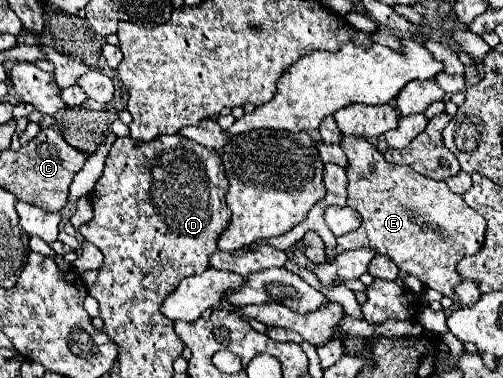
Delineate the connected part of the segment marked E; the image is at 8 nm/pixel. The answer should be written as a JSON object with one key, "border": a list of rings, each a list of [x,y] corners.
{"border":[[[342,135],[340,149],[348,157],[348,207],[362,215],[362,223],[358,229],[342,235],[336,239],[334,253],[340,255],[342,251],[350,249],[374,249],[376,253],[388,255],[400,271],[406,271],[418,277],[426,287],[436,289],[450,299],[454,299],[454,287],[460,283],[460,275],[456,273],[456,261],[464,255],[472,255],[480,251],[484,241],[484,217],[478,215],[472,207],[466,205],[464,197],[450,191],[446,181],[434,181],[420,173],[414,173],[408,165],[392,165],[384,159],[384,155],[366,139]]]}

